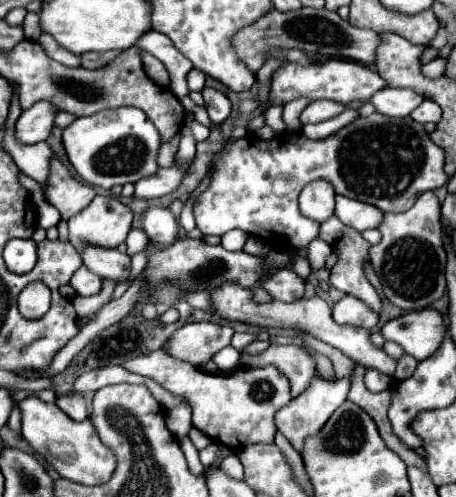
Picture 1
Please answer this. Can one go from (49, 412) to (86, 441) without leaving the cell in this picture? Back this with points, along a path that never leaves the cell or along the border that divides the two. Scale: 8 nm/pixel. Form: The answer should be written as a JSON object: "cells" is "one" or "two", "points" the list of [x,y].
{"cells":"one","points":[[62,432]]}

